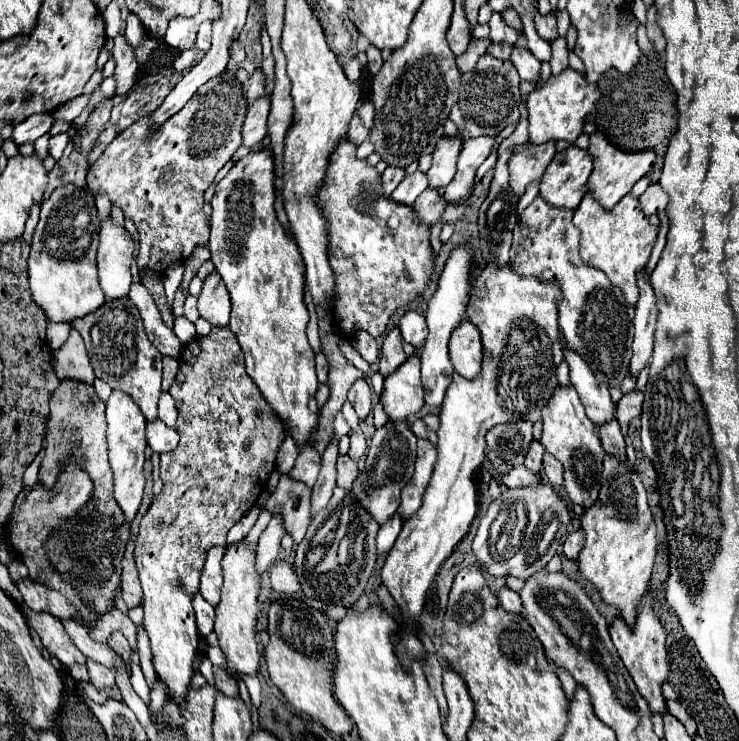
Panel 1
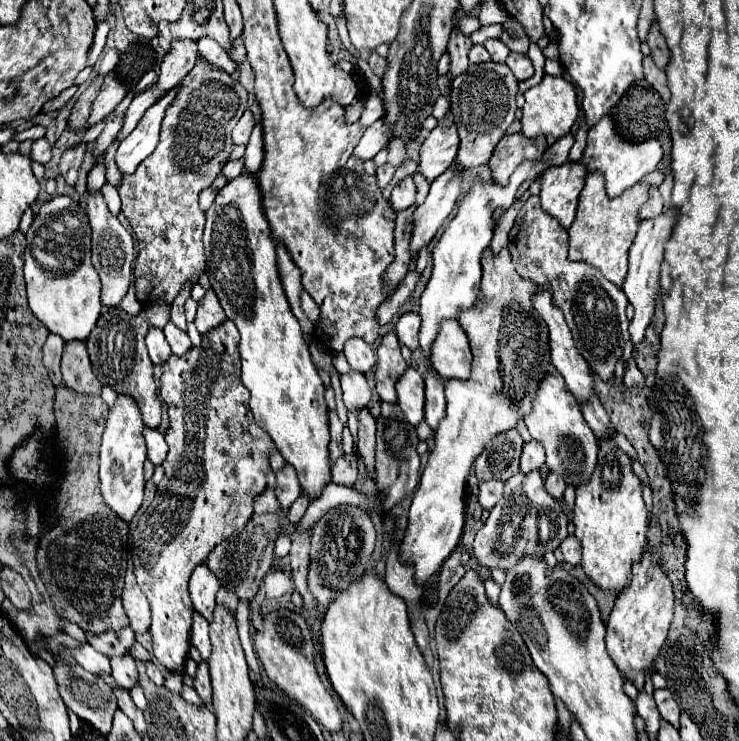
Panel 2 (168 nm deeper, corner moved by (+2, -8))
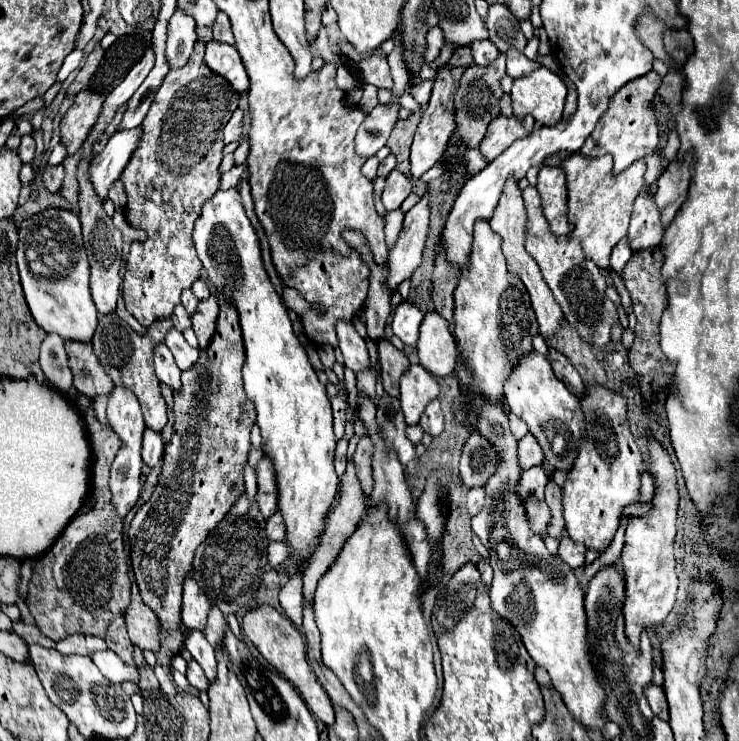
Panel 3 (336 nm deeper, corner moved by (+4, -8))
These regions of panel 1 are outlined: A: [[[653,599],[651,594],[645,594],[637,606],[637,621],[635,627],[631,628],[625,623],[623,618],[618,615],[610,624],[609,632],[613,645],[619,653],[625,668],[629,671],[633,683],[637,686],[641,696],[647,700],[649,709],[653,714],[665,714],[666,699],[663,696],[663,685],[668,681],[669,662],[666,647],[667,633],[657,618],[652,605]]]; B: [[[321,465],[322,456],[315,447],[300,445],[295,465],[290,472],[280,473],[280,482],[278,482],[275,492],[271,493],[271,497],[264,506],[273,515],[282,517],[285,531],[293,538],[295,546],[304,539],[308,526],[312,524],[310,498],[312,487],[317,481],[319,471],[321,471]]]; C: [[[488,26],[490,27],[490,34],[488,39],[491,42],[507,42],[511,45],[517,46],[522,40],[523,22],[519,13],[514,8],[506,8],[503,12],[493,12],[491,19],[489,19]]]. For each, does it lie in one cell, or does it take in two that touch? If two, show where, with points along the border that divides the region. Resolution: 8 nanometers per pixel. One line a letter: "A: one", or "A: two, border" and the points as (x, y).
A: one
B: two, border (288, 472), (295, 479), (299, 479), (311, 488)
C: two, border (500, 13), (504, 21), (520, 34)

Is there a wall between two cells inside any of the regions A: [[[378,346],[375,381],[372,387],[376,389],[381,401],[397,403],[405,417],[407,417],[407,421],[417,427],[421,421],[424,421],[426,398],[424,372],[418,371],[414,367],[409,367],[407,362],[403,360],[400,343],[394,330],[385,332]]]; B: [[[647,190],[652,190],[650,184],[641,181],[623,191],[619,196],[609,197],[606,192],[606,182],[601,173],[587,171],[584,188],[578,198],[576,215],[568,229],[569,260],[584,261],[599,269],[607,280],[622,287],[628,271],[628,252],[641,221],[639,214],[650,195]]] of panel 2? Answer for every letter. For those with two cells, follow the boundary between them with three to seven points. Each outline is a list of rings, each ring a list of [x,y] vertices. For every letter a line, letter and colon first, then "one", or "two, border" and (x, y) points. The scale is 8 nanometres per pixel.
A: two, border (408, 366), (394, 385), (396, 402)
B: one

